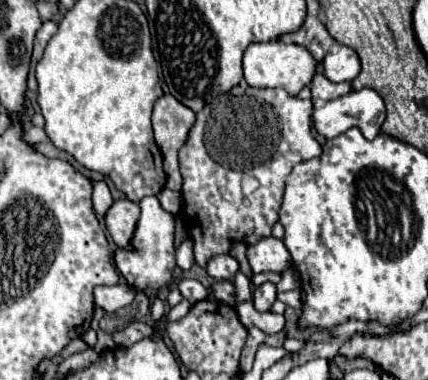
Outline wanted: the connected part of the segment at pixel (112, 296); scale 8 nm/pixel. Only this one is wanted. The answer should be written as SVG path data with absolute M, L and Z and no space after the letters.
M103 285L95 289L95 305L103 307L105 311L117 311L129 305L135 297L135 289L129 285Z

